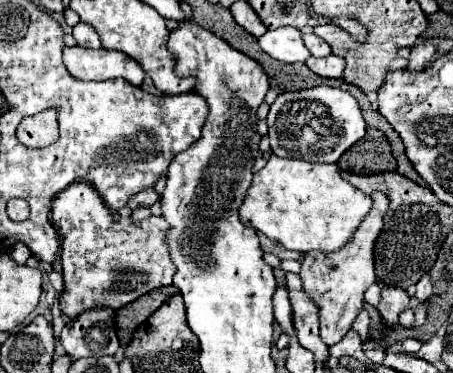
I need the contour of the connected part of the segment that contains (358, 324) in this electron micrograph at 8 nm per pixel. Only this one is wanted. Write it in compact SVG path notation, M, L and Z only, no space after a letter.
M366 310L360 312L360 316L356 318L356 322L354 322L352 328L360 334L360 340L362 342L368 342L370 340L370 316L368 316Z

